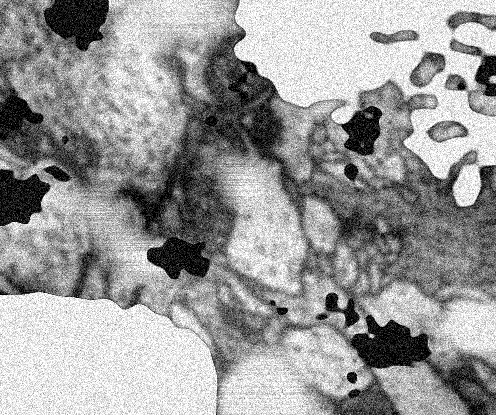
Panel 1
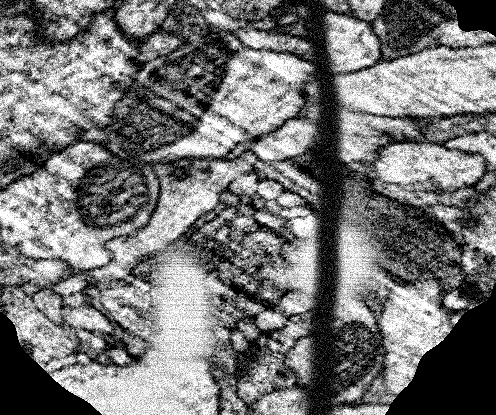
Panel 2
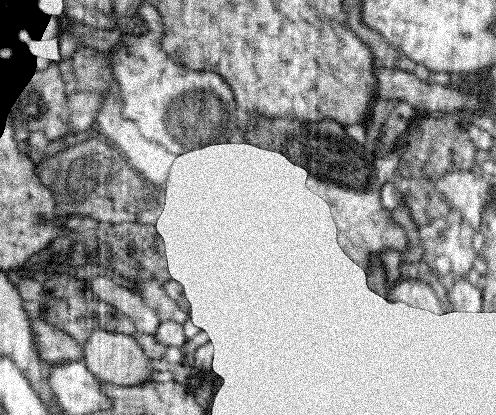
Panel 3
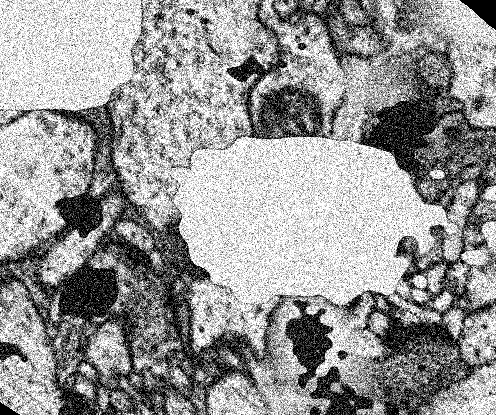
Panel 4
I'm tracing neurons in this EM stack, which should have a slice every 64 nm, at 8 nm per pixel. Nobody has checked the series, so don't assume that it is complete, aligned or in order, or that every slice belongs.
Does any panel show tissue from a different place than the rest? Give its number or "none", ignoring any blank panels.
none

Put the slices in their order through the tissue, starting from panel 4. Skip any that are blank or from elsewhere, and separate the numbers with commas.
4, 3, 1, 2

